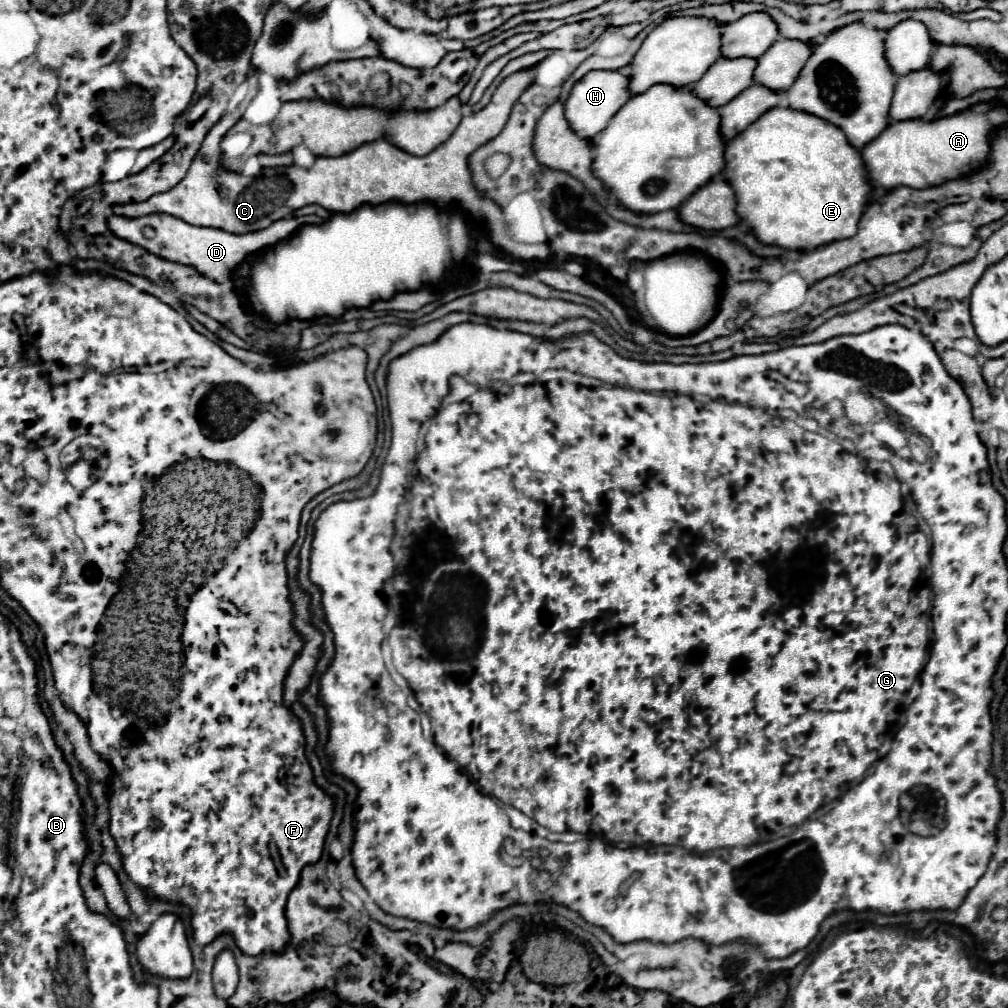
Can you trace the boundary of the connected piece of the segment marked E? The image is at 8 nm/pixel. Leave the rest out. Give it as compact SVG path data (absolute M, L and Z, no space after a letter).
M772 108L726 144L724 160L724 180L736 190L736 214L756 234L758 242L786 250L808 250L856 234L872 188L860 152L848 144L838 126L792 108Z

